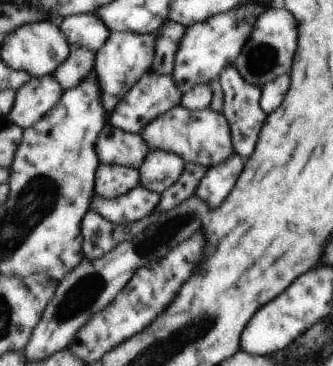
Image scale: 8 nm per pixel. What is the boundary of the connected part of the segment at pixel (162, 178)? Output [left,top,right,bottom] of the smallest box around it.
[139,147,183,194]

